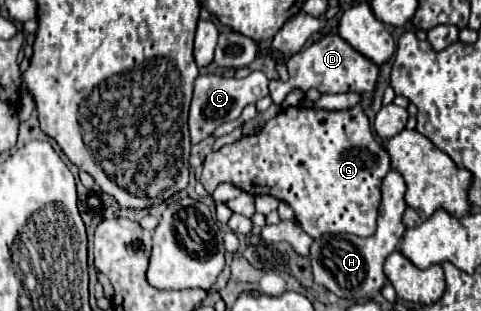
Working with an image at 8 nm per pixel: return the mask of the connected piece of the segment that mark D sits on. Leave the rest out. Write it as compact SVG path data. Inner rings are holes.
M327 34L325 38L303 48L299 54L289 58L287 68L289 68L289 80L287 82L281 82L279 79L272 80L272 86L276 85L276 91L281 91L271 92L271 100L277 106L281 106L285 96L297 88L301 88L303 92L307 92L309 88L317 88L321 94L373 92L375 82L377 82L377 74L379 74L379 66L373 64L363 54L359 54L357 50L353 50L339 34ZM282 84L283 86L281 86Z

